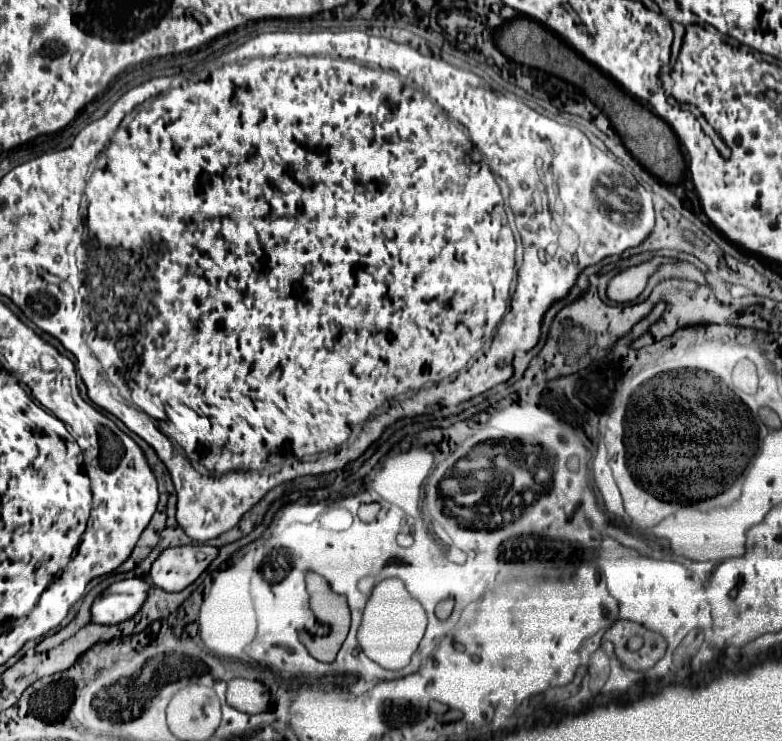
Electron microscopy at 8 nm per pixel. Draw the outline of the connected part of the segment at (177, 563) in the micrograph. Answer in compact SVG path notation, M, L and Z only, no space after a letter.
M207 544L167 548L153 562L149 578L157 588L163 588L167 592L181 592L205 572L217 554L219 548Z

